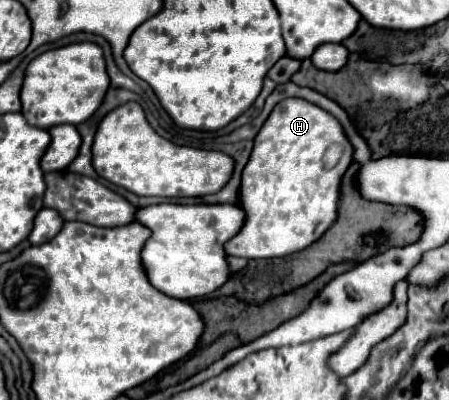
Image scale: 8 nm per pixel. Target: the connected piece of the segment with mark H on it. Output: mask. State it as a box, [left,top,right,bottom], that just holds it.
[224,98,352,258]

